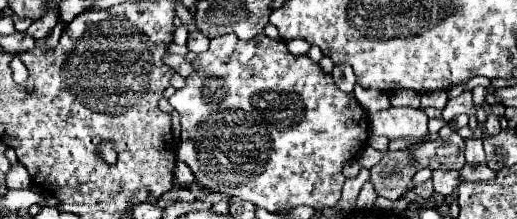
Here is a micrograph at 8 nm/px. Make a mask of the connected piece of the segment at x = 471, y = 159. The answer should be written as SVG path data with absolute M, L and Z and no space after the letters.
M468 138L464 156L466 156L466 164L470 164L470 166L486 164L486 154L484 154L484 148L482 148L482 140L480 138Z

